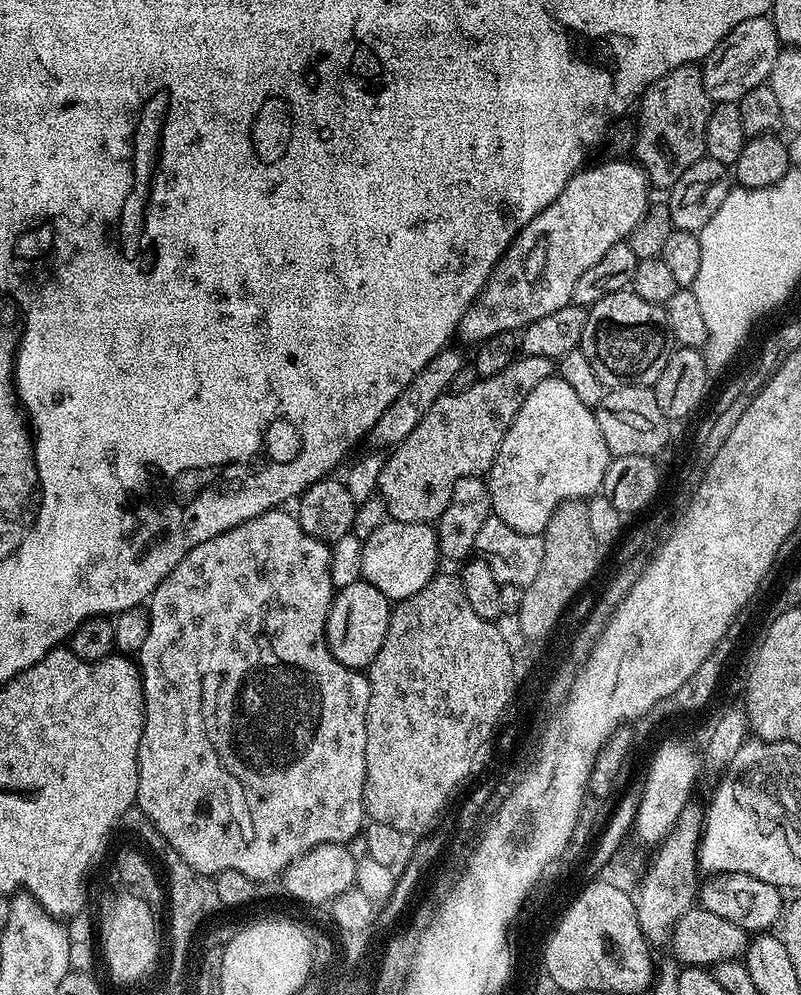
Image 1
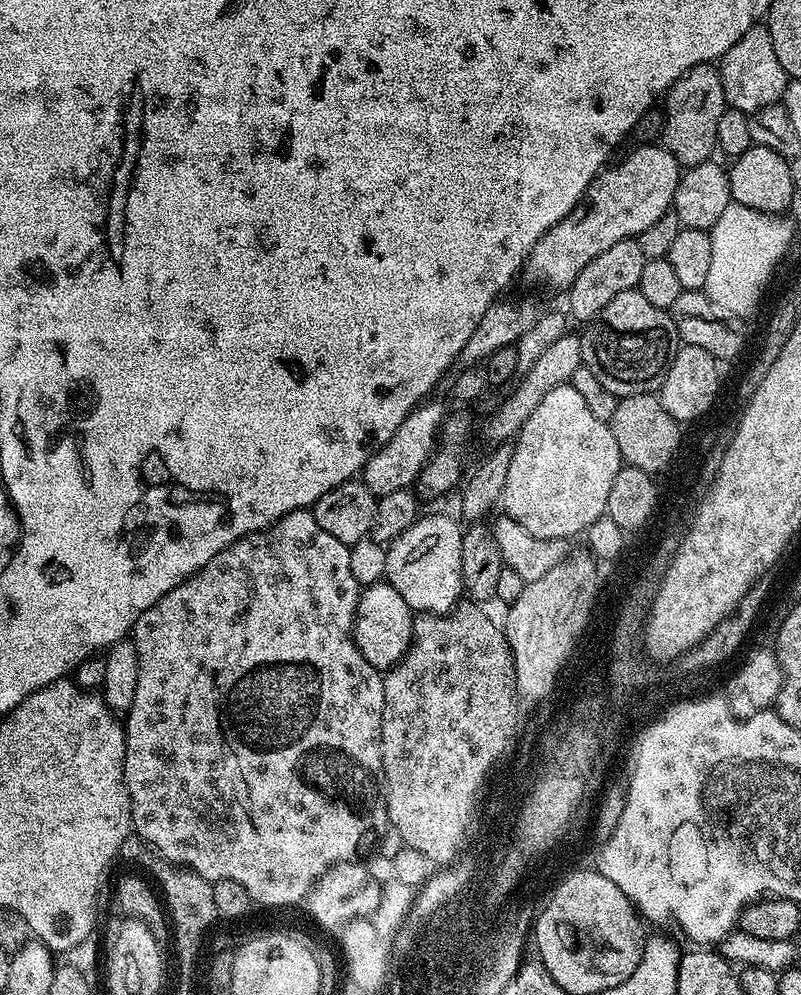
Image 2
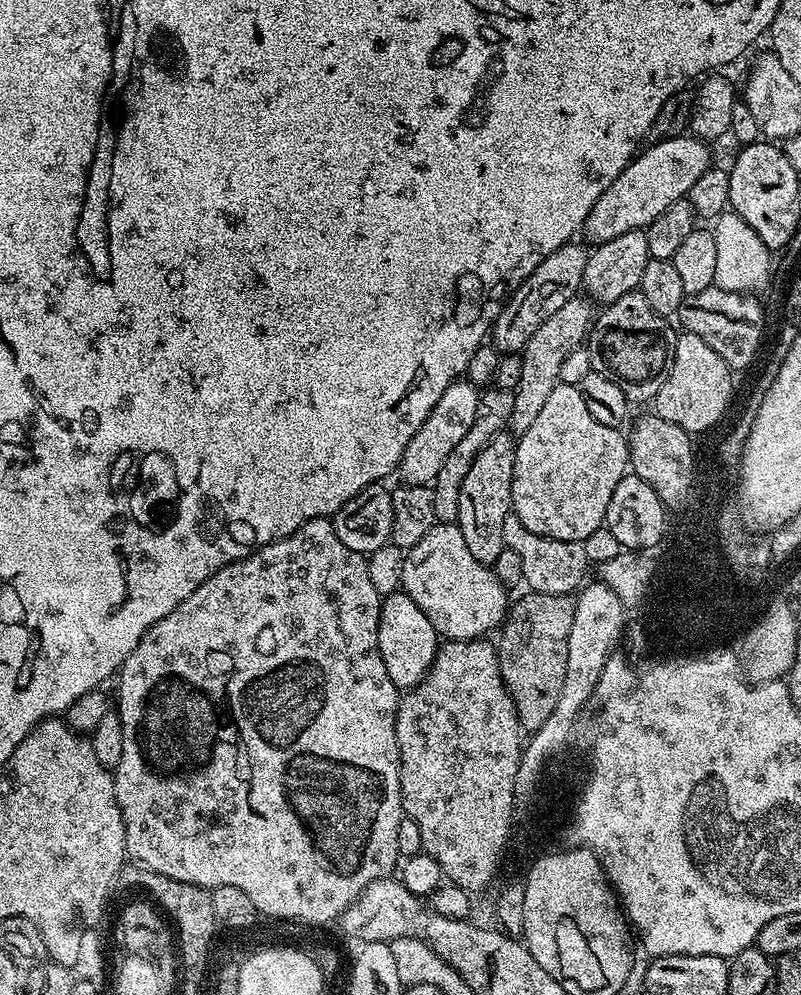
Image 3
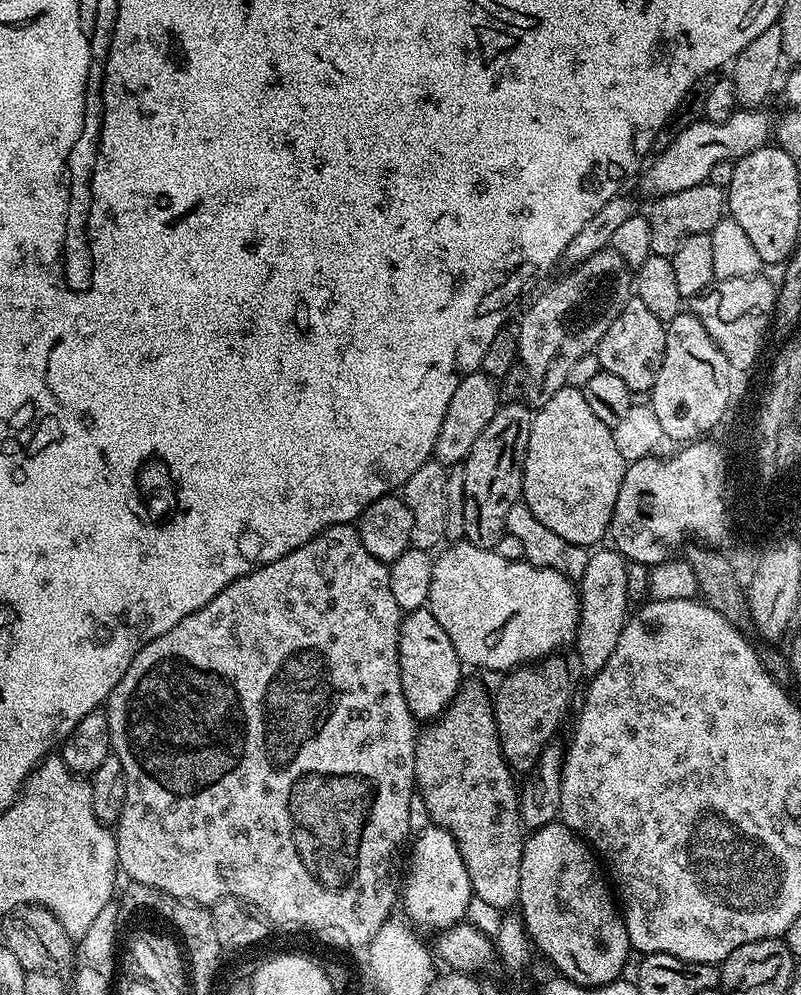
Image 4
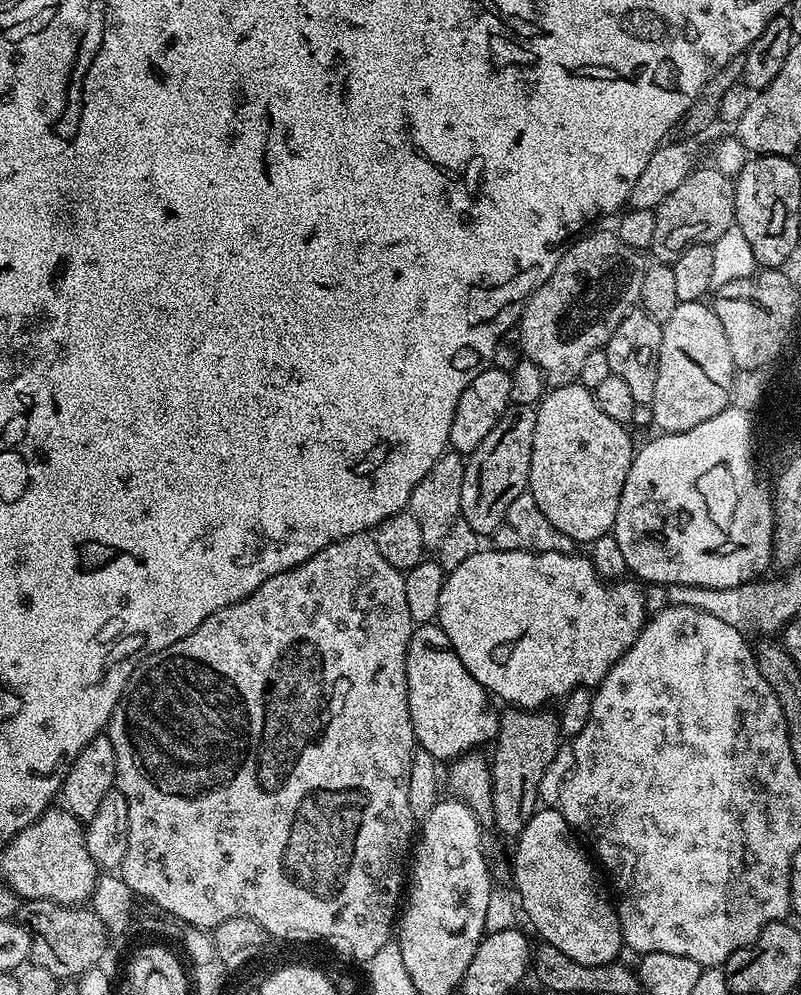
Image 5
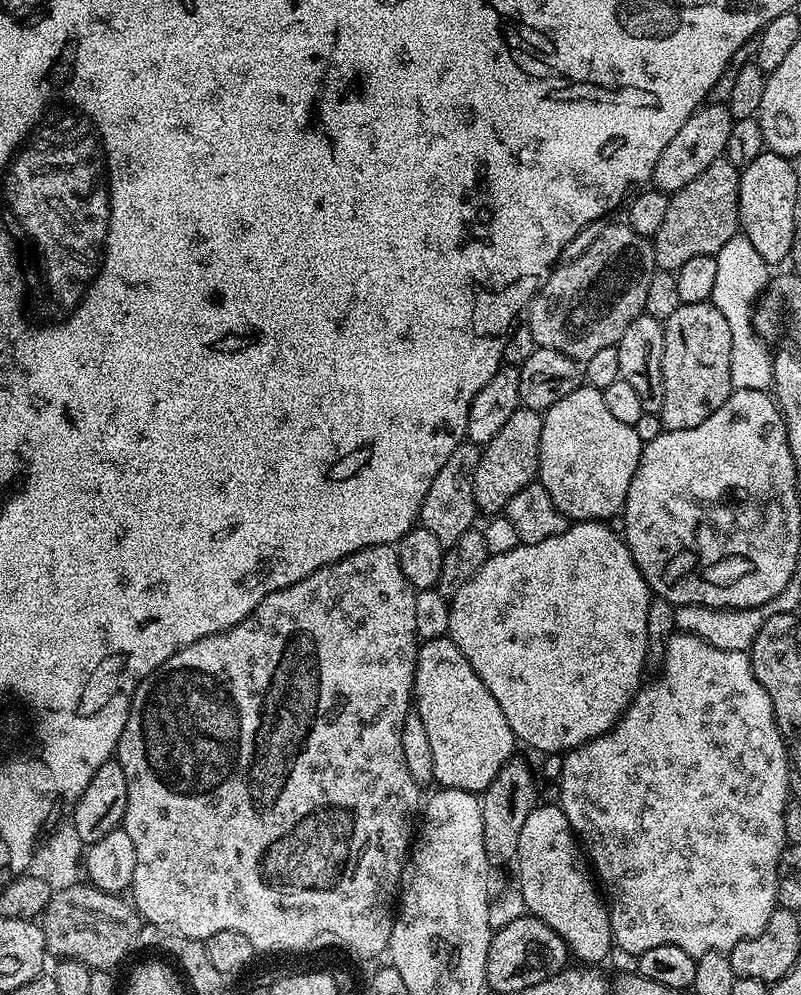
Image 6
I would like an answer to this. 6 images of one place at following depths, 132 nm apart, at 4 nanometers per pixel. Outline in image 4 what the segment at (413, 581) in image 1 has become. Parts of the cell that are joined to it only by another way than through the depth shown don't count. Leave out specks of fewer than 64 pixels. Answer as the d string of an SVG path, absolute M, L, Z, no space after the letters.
M467 542L449 543L440 554L440 557L438 555L435 557L432 566L432 581L430 582L426 607L428 611L434 614L434 618L438 618L438 626L442 626L442 630L446 630L446 635L450 637L450 642L454 642L454 650L458 654L461 665L468 666L468 664L473 664L474 667L485 668L488 672L507 674L521 666L527 665L529 662L543 661L553 654L559 653L556 651L563 644L571 645L573 643L577 632L577 624L580 620L580 598L577 585L573 581L566 579L562 574L558 574L549 568L535 568L534 565L524 560L507 560L499 556L491 548L479 548Z

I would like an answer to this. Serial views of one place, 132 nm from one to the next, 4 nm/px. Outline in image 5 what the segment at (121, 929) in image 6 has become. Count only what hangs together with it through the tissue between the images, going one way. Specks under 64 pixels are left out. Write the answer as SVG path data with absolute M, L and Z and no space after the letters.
M24 900L20 905L18 920L28 929L32 938L38 938L50 950L52 968L54 960L58 962L58 978L62 966L62 978L78 978L86 970L97 967L108 948L110 935L98 914L88 906L55 904L53 900Z

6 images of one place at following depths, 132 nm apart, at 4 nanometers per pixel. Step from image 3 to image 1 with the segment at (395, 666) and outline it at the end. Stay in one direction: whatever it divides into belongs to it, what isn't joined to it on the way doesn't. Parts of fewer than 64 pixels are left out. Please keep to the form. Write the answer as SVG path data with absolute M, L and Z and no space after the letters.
M363 578L339 589L333 595L330 614L326 618L326 642L336 661L347 668L367 669L386 638L392 609L393 605L384 597L382 590L370 586Z

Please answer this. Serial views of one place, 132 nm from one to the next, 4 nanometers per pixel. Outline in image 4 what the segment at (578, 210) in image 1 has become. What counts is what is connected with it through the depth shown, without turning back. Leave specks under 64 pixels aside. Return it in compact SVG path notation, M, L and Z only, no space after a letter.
M737 110L724 124L714 124L711 120L705 118L700 123L690 126L686 130L682 130L682 134L678 134L674 139L667 141L660 152L660 157L656 161L649 163L643 169L642 175L639 177L640 188L646 195L651 198L659 198L661 196L669 196L670 194L678 194L678 190L690 190L690 186L698 186L707 181L710 170L714 166L718 166L718 162L726 162L741 160L746 154L750 154L755 148L763 148L770 140L770 124L768 128L767 111L764 110Z

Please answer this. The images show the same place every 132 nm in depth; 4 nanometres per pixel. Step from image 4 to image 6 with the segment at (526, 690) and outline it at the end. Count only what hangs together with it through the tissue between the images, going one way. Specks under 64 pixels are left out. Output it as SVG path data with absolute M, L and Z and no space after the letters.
M513 758L502 766L502 770L490 782L490 786L480 796L482 806L482 842L486 846L489 865L509 864L518 854L518 838L522 835L522 825L538 803L536 797L536 776L524 760Z

